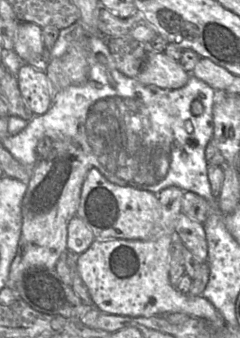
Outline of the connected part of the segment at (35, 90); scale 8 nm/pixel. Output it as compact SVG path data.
M23 63L16 74L18 86L26 105L35 115L45 114L52 105L52 85L46 73Z

